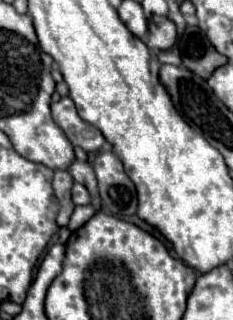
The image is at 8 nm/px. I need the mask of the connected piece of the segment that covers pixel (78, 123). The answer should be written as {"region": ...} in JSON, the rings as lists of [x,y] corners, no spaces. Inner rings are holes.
{"region":[[[61,98],[57,104],[51,104],[51,112],[55,124],[65,132],[65,136],[73,146],[83,148],[85,152],[101,150],[101,146],[105,144],[103,134],[95,126],[79,118],[75,110],[75,102],[71,98]]]}

